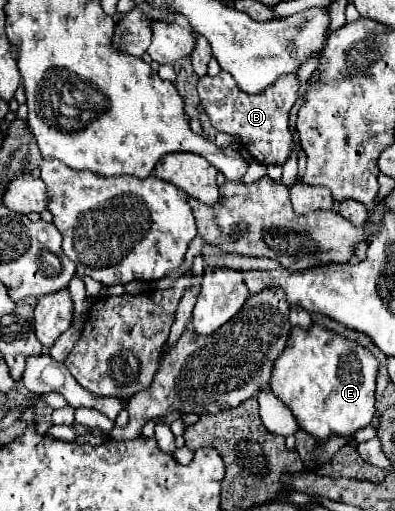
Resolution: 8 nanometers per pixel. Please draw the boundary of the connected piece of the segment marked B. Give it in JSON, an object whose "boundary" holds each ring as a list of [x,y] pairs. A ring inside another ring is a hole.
{"boundary":[[[220,71],[216,77],[204,75],[198,81],[198,95],[204,107],[216,107],[210,113],[210,121],[218,131],[240,137],[242,146],[258,163],[265,166],[284,165],[292,153],[292,133],[288,129],[288,117],[292,105],[298,99],[298,87],[300,81],[298,73],[294,71],[280,75],[274,85],[264,89],[261,94],[249,95],[238,89],[236,81],[226,71]]]}

